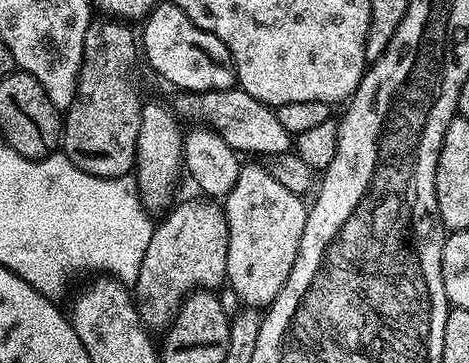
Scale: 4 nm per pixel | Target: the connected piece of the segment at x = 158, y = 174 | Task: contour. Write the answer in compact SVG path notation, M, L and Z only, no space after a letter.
M146 101L141 107L141 118L139 124L139 136L136 138L136 162L135 179L137 181L138 196L141 197L141 203L146 211L154 212L161 208L166 209L173 198L173 186L184 167L184 133L179 132L181 127L178 117L172 109L166 108L155 102Z

